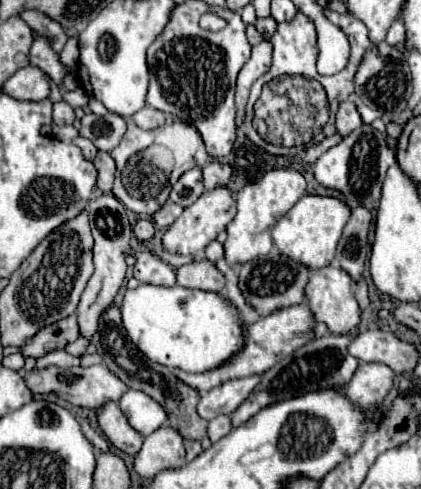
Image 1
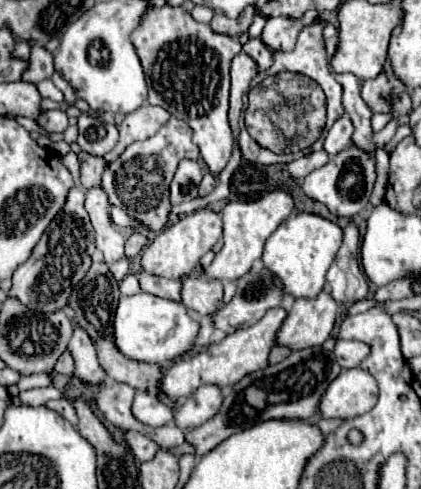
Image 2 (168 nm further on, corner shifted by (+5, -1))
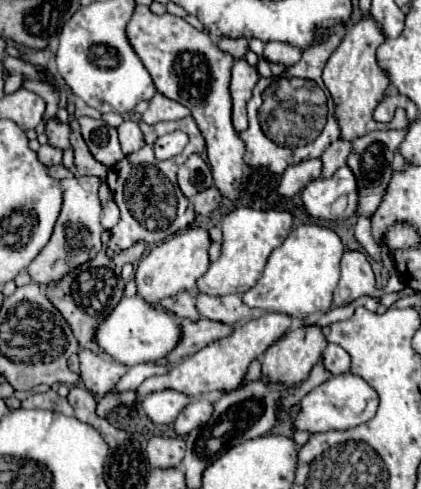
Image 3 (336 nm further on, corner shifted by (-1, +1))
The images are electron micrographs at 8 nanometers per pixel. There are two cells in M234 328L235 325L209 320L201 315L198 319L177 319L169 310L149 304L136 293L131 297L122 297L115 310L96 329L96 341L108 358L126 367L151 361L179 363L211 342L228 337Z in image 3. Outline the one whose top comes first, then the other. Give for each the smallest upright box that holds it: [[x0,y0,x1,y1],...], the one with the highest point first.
[[96,293,182,367],[159,315,235,363]]

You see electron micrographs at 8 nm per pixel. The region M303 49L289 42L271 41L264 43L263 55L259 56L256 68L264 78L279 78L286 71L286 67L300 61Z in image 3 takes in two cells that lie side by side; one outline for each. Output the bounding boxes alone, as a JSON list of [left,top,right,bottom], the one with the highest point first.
[[264,41,303,66],[256,55,287,79]]

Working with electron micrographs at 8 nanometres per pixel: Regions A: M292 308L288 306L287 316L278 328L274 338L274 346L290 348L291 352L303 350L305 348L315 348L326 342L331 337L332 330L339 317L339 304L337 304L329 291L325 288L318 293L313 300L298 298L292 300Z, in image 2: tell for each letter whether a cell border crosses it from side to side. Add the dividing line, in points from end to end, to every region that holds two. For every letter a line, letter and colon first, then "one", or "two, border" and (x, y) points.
A: one

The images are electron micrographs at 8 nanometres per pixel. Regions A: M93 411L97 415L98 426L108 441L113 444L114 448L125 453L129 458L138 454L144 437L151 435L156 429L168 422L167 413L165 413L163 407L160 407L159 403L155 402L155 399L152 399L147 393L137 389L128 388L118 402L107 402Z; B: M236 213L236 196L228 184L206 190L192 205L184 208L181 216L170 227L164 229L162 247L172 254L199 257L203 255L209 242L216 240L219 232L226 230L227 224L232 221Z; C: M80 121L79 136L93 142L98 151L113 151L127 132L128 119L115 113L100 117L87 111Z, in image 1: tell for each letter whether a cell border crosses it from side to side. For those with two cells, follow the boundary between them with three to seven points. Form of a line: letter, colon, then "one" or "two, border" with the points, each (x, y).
A: two, border (118, 402), (117, 406), (126, 421), (143, 437)
B: one
C: one

